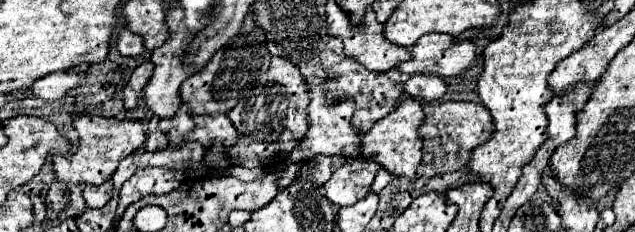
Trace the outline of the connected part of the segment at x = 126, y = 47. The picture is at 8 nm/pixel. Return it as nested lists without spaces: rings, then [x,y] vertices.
[[[122,28],[118,34],[116,48],[122,56],[140,56],[144,52],[144,42],[134,32],[128,32],[128,28]]]

